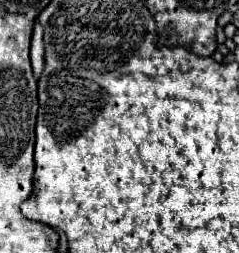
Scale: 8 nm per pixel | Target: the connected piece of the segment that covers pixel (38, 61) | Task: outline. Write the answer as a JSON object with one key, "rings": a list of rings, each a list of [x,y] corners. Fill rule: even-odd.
{"rings":[[[36,19],[36,23],[34,23],[34,33],[32,33],[32,45],[30,45],[32,73],[34,73],[34,77],[36,77],[36,79],[40,79],[40,73],[42,73],[42,69],[44,69],[44,43],[42,43],[42,35],[44,35],[44,29],[42,29],[42,25],[40,25],[40,23],[38,23],[38,19]]]}

